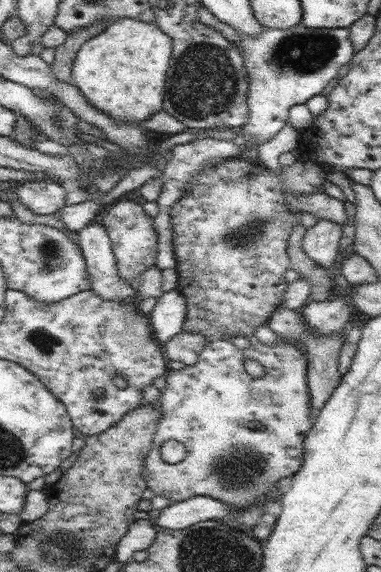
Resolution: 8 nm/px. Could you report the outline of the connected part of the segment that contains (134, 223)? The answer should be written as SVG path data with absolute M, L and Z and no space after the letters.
M121 200L109 206L109 211L105 211L101 225L105 227L111 239L119 276L127 280L133 286L134 291L137 291L139 274L157 263L159 235L155 231L153 219L145 213L143 205L131 200Z

